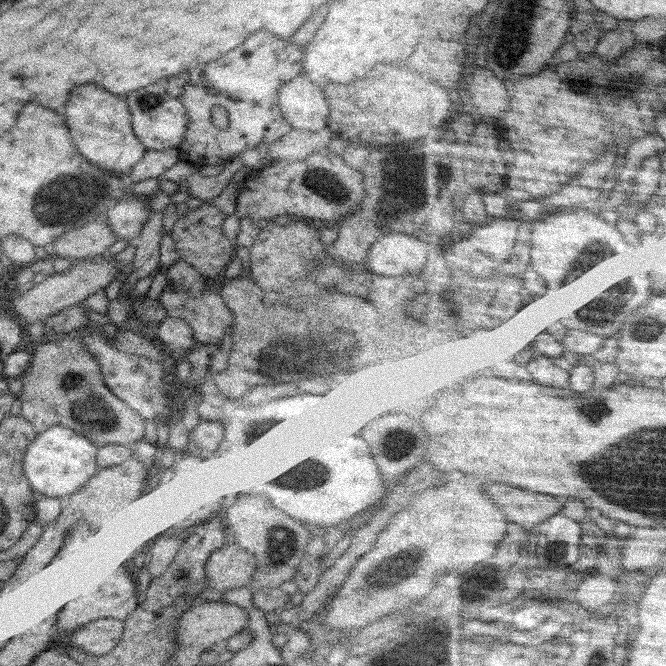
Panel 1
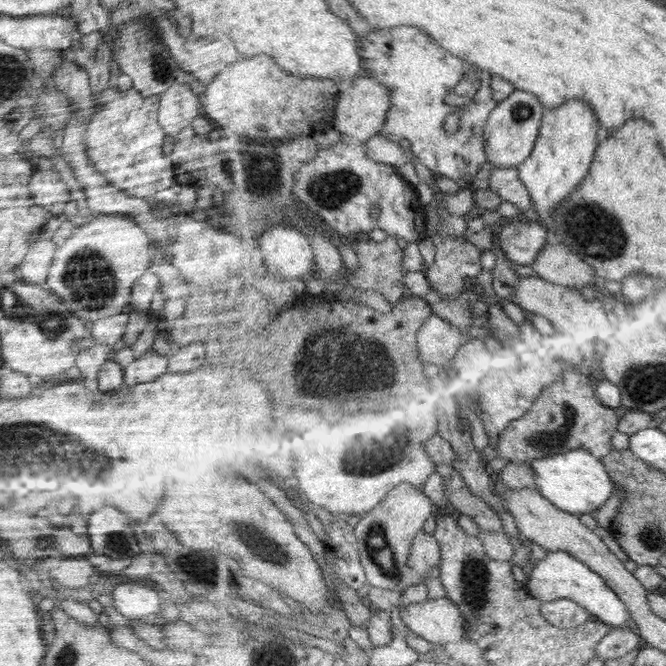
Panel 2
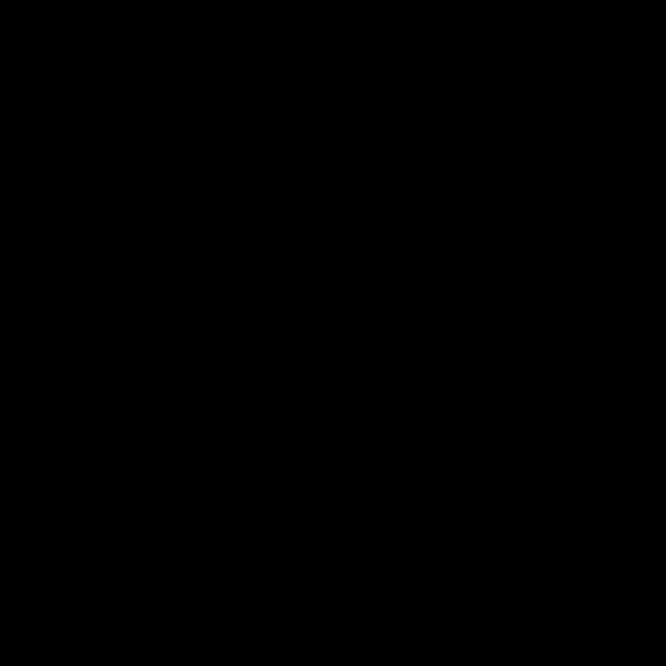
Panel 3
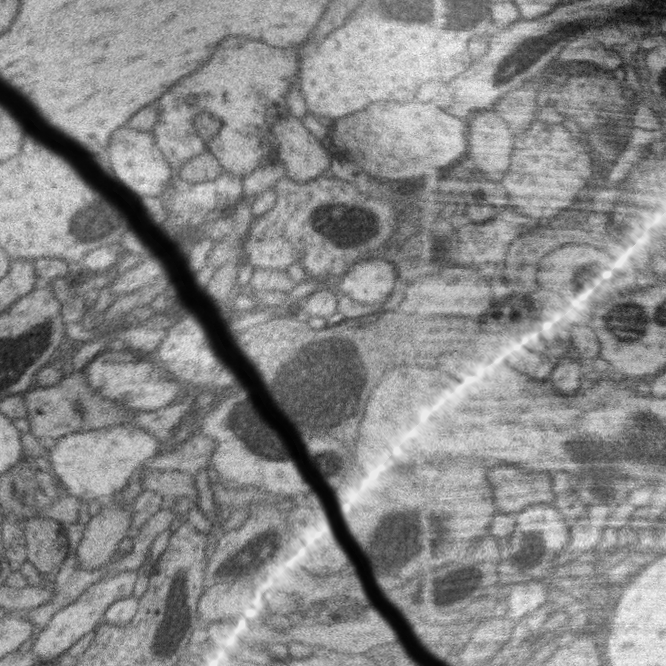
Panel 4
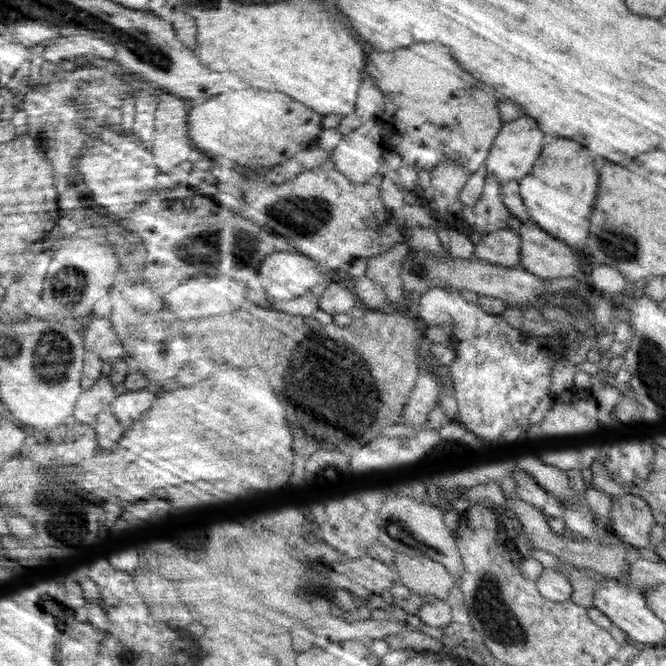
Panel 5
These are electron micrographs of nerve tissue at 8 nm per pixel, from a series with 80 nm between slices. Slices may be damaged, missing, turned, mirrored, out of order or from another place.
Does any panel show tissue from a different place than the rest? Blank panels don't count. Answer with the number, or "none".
none

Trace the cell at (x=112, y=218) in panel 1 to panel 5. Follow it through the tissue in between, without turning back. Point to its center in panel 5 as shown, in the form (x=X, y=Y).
(x=503, y=248)

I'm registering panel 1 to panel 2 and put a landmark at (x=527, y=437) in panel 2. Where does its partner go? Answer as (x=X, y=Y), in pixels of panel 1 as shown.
(x=107, y=416)

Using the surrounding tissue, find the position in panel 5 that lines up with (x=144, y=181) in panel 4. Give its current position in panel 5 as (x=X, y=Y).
(x=509, y=166)

